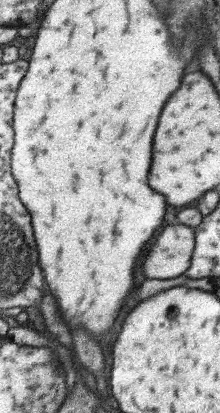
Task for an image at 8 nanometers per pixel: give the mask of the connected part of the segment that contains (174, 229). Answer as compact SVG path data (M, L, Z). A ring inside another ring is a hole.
M174 221L166 225L150 243L140 263L148 279L172 279L186 271L194 247L194 230Z

